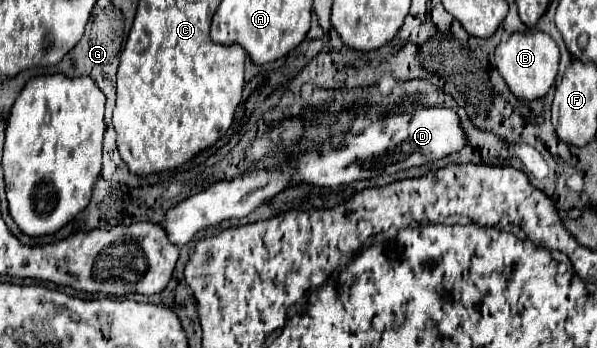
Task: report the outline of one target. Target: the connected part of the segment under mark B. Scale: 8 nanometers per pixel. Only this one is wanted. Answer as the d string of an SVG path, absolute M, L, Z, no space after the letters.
M511 33L495 49L495 65L499 75L519 99L531 101L543 97L555 83L559 69L559 47L547 33Z

